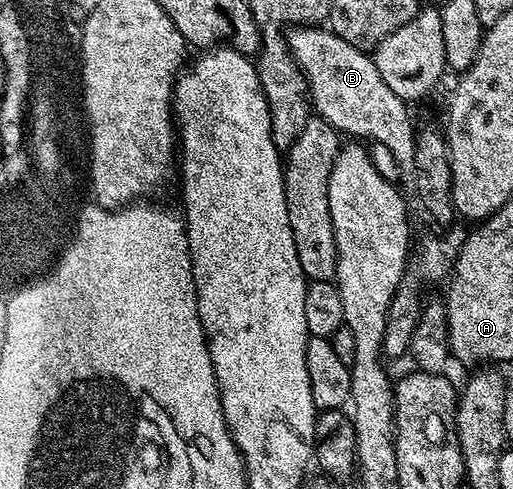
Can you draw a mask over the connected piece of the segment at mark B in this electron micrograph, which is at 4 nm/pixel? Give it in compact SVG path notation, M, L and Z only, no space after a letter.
M291 26L285 32L286 38L286 45L289 47L290 54L294 57L294 61L297 65L301 68L303 75L305 76L306 81L309 84L310 89L310 100L313 107L313 110L322 118L325 119L326 122L329 123L334 129L337 129L341 134L346 135L346 133L350 135L358 135L360 139L366 139L362 137L370 137L373 142L380 142L383 143L385 147L392 152L392 155L395 156L395 160L397 165L400 167L400 177L398 180L399 192L404 199L405 207L406 207L406 214L408 215L409 223L412 227L418 225L418 217L421 218L423 214L423 204L421 202L420 193L417 191L417 184L416 184L416 163L415 163L415 139L417 137L416 134L416 127L412 125L412 119L408 115L409 106L407 102L400 99L399 96L393 94L391 90L389 90L387 83L385 83L384 79L380 76L380 71L376 70L376 65L374 63L373 56L368 54L365 50L360 48L356 48L352 46L352 43L347 43L344 39L340 39L339 36L331 32L329 29L325 29L319 26Z

